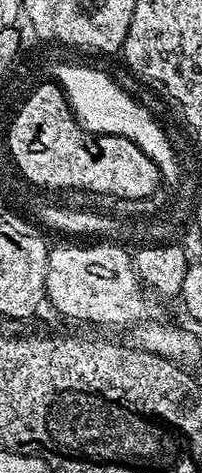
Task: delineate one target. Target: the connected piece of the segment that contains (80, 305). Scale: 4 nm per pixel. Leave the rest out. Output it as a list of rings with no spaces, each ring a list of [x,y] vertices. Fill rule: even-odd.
[[[113,244],[114,246],[58,246],[50,250],[50,259],[46,265],[46,296],[49,305],[54,305],[60,313],[66,318],[75,318],[78,322],[96,322],[100,326],[127,326],[133,327],[135,324],[143,321],[146,314],[146,298],[142,295],[144,291],[143,283],[138,277],[137,270],[134,269],[134,258],[125,250],[125,245]]]

